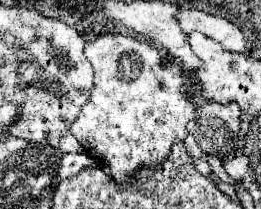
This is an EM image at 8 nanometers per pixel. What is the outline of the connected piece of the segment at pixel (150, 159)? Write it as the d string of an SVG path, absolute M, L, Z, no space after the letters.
M113 33L99 35L85 45L85 57L95 69L95 83L89 101L69 131L89 155L111 167L115 183L133 183L133 177L143 167L159 167L167 161L171 145L185 141L189 135L187 123L199 115L201 105L195 105L195 97L201 97L201 93L193 93L195 85L161 81L161 65L165 59L155 47L147 47L147 41L137 41L127 35L121 39L121 35Z

